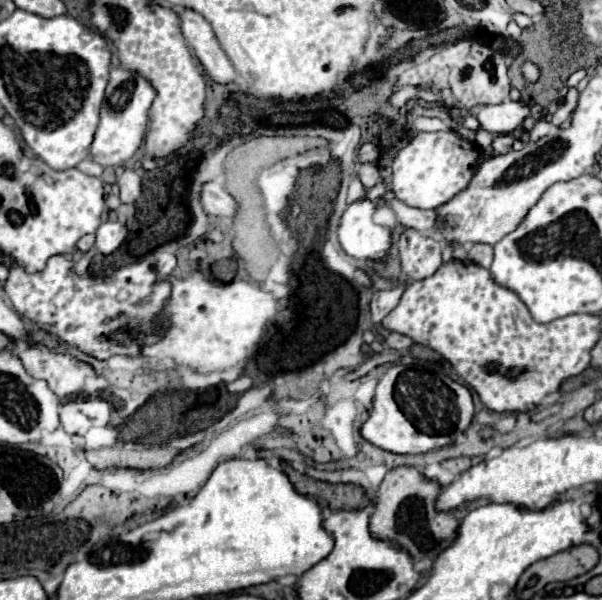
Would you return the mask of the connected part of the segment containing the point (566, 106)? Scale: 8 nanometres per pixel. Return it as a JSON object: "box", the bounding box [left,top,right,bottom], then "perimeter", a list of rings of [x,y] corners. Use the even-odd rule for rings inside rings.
{"box":[552,88,578,126],"perimeter":[[[568,88],[568,94],[564,96],[564,102],[558,106],[558,110],[552,116],[552,124],[558,126],[564,120],[568,120],[570,114],[572,114],[572,110],[576,108],[576,102],[578,102],[578,88]]]}

